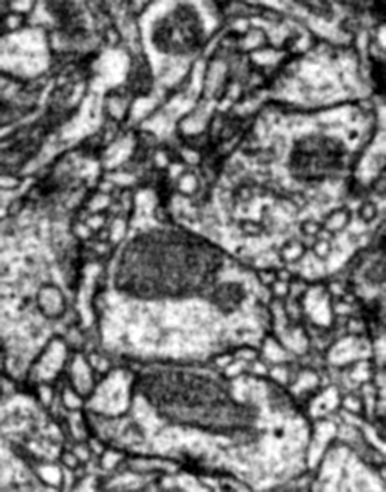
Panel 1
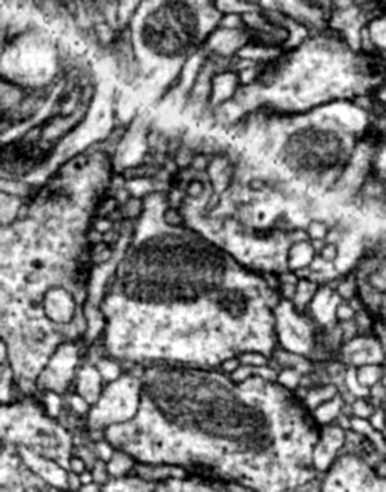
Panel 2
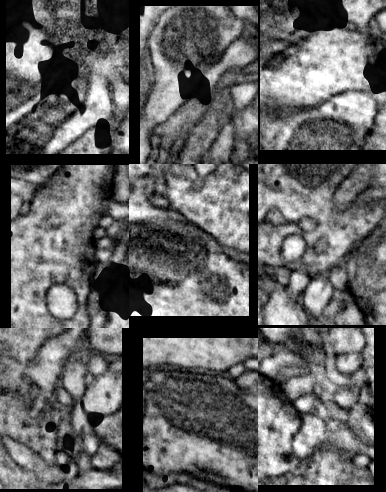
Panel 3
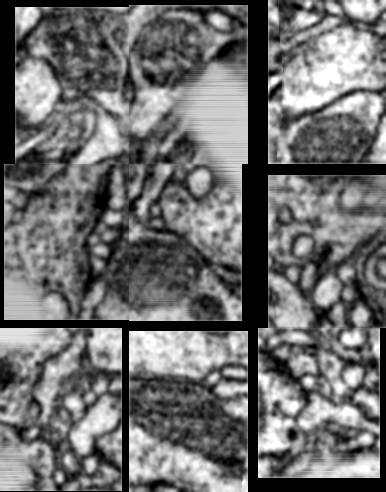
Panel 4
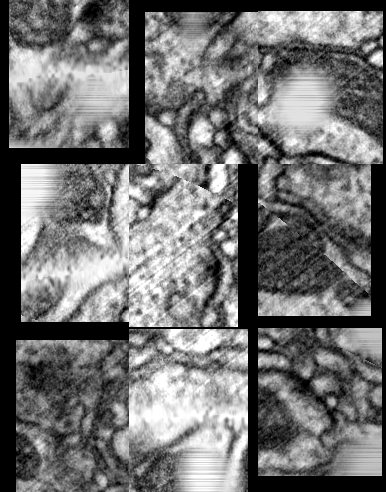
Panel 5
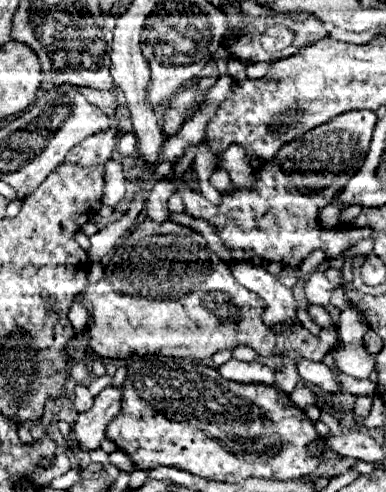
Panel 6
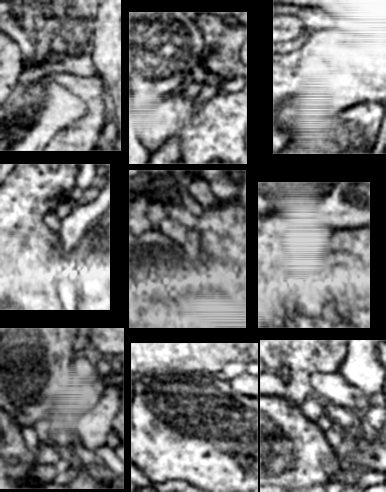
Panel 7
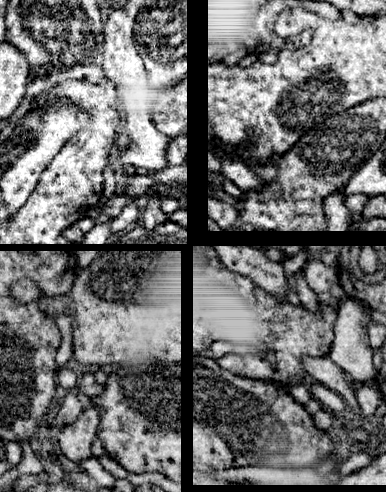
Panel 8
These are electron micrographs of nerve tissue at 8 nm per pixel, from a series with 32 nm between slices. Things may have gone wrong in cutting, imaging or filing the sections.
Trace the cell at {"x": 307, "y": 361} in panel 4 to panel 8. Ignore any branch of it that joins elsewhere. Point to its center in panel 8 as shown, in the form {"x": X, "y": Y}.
{"x": 300, "y": 392}

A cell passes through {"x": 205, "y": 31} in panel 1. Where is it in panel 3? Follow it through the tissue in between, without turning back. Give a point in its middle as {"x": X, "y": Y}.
{"x": 190, "y": 37}

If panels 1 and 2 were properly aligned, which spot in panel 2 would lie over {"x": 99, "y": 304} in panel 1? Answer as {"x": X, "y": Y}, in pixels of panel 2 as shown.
{"x": 107, "y": 308}

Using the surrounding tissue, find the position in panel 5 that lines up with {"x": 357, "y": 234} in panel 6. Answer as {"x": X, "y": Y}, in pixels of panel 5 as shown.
{"x": 239, "y": 74}

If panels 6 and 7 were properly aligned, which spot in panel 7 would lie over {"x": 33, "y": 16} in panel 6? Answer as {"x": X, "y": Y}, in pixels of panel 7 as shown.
{"x": 16, "y": 4}

